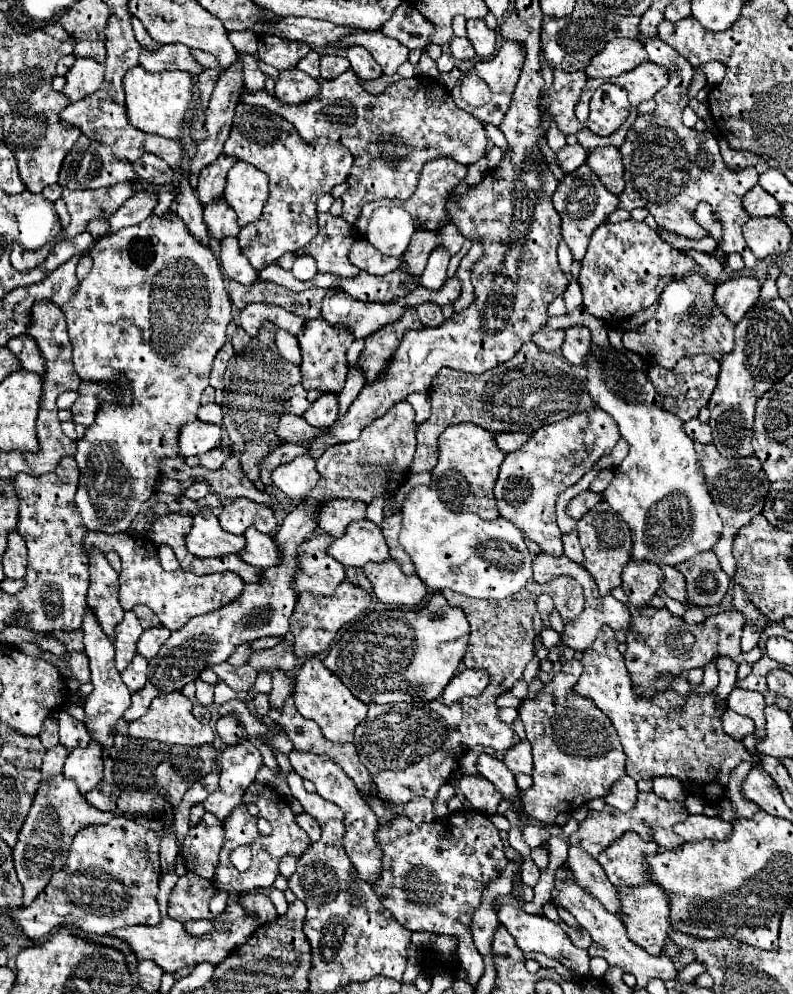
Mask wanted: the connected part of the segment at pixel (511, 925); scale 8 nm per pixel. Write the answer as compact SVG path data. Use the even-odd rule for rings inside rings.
M504 904L498 908L498 920L500 924L514 936L516 940L516 946L522 950L522 952L542 952L550 958L556 958L560 960L566 968L570 968L574 974L578 976L586 976L588 970L590 970L590 958L586 954L586 950L580 950L576 948L570 938L564 934L564 930L560 928L560 924L556 922L550 922L548 918L544 916L538 916L538 914L526 914L524 910L520 910L518 906L514 904Z

